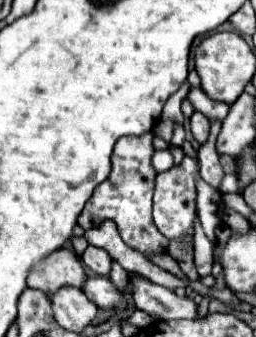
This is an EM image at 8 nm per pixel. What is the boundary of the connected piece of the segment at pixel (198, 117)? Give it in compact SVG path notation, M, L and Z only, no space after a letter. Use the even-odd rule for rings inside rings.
M195 112L191 116L191 132L193 132L193 138L199 144L205 144L207 142L207 136L209 136L209 120L201 112Z

